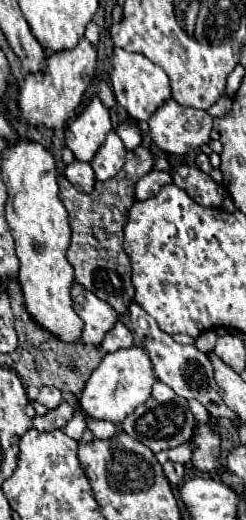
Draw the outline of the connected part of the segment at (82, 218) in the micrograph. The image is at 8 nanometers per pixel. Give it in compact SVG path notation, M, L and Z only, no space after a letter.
M139 145L137 149L127 151L125 165L115 177L95 183L93 193L79 193L65 177L59 177L59 197L69 213L71 227L71 247L67 251L67 259L75 269L75 281L109 303L119 315L129 315L129 303L133 301L135 293L131 281L131 265L123 251L123 227L135 203L135 183L147 175L153 165L155 159L151 151Z

